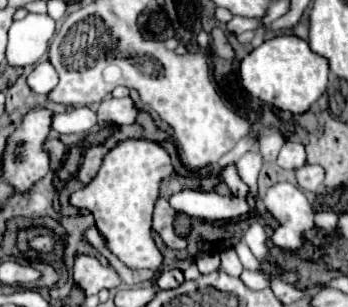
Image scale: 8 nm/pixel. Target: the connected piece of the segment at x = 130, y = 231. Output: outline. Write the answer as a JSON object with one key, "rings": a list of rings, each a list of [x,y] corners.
{"rings":[[[125,139],[117,143],[103,159],[95,179],[71,195],[71,205],[89,209],[107,249],[129,269],[157,269],[163,261],[151,237],[153,205],[159,197],[159,183],[173,173],[167,151],[147,139]]]}

